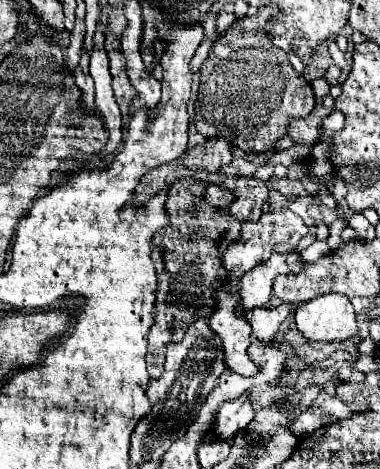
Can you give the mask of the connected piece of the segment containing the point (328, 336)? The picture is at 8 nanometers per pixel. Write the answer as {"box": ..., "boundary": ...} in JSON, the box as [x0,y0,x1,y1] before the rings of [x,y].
{"box":[296,293,358,341],"boundary":[[[328,293],[296,309],[296,327],[310,341],[336,341],[358,335],[356,315],[346,295]]]}

